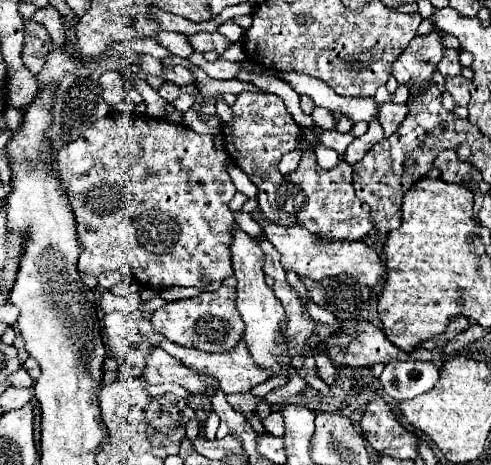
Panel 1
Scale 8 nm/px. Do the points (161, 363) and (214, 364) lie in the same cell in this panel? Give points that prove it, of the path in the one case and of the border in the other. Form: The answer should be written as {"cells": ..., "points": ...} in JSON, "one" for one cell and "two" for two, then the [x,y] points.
{"cells":"two","points":[[160,347],[170,357],[183,362],[193,372],[212,376],[213,380],[217,381],[217,388]]}

